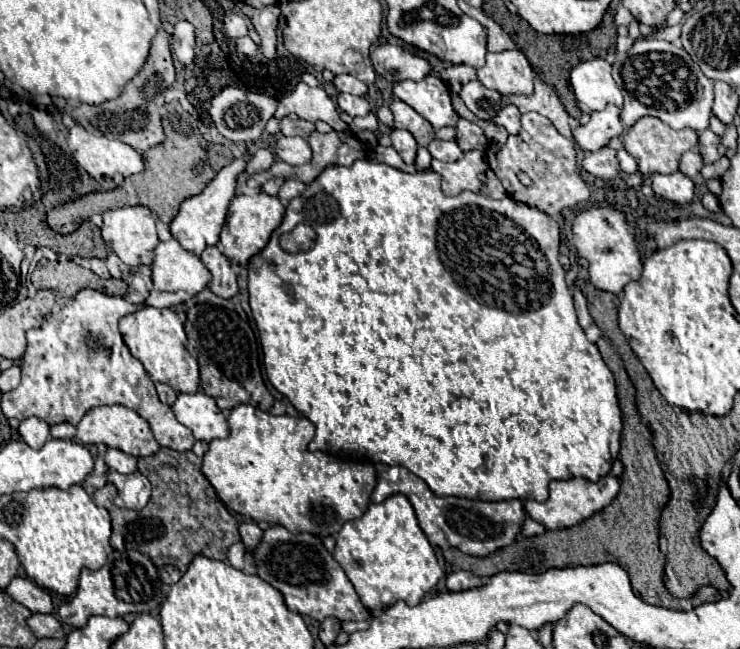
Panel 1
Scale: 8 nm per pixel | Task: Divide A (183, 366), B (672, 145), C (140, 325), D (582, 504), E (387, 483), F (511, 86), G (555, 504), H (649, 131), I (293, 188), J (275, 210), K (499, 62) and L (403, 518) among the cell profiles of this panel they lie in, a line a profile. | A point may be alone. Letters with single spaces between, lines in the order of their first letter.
A C
B H
D G
E
F K
I
J
L

